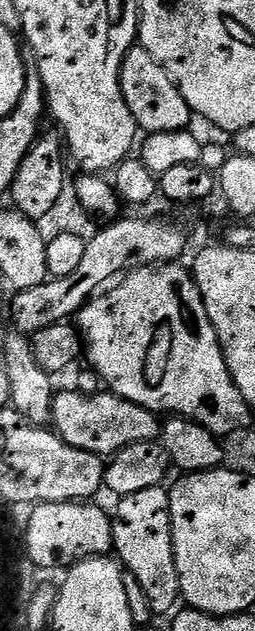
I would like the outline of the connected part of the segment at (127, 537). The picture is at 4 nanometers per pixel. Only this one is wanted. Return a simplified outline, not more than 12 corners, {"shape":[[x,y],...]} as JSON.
{"shape":[[169,491],[117,503],[113,551],[154,614],[179,607]]}

